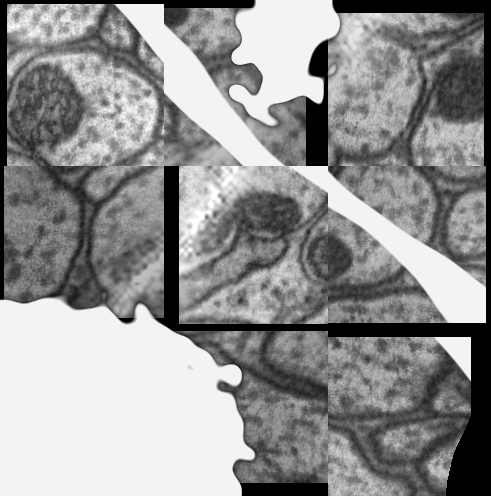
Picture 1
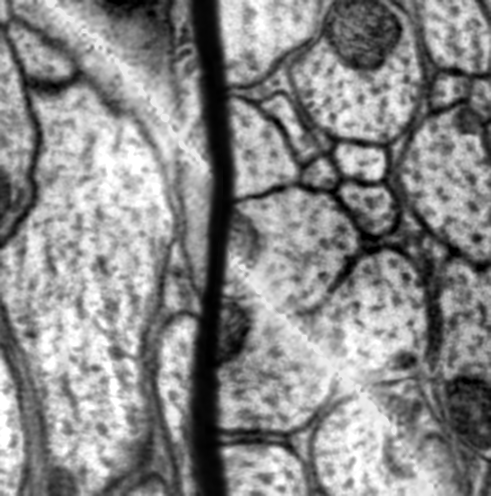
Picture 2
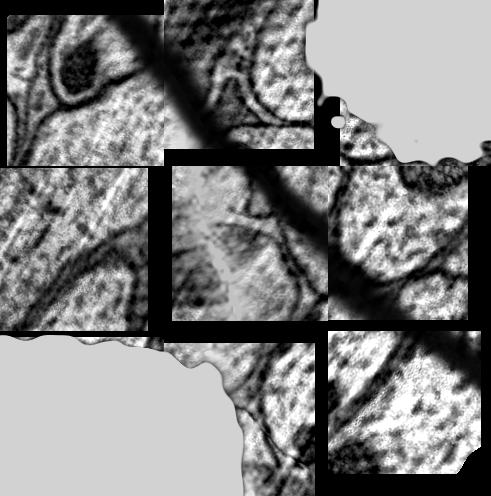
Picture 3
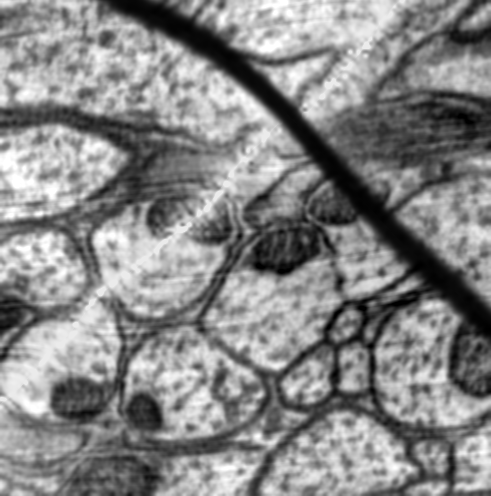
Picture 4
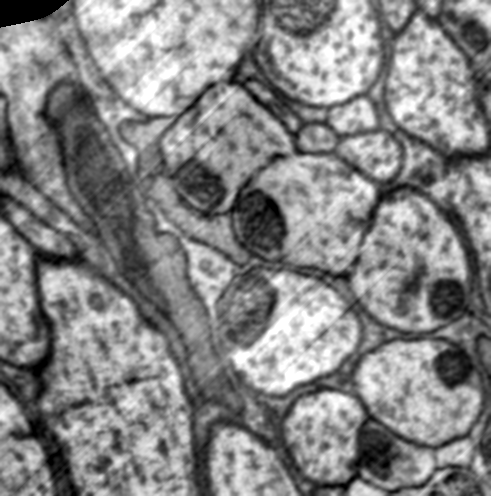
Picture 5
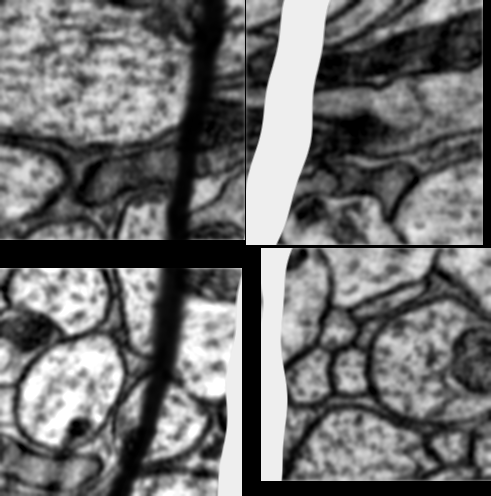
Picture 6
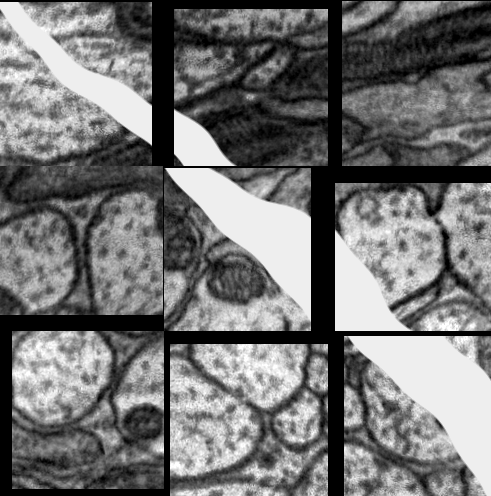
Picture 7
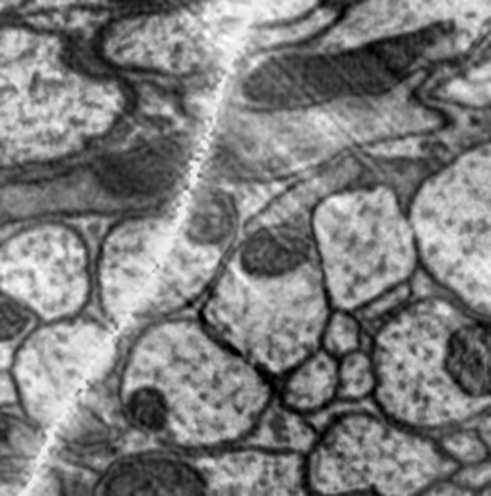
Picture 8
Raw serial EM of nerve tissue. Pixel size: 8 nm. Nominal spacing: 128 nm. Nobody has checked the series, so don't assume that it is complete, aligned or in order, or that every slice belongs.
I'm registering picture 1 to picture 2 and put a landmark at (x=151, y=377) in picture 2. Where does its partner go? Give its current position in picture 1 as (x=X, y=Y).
(x=328, y=407)

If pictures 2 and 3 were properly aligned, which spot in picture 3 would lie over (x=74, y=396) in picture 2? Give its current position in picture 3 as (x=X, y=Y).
(x=9, y=232)

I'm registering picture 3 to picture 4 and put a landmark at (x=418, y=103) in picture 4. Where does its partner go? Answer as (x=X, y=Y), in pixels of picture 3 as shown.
(x=182, y=12)

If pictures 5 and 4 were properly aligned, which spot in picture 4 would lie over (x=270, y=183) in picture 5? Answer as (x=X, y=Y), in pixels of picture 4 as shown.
(x=323, y=264)

